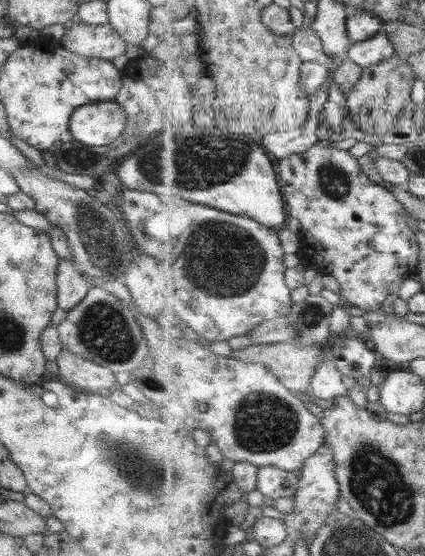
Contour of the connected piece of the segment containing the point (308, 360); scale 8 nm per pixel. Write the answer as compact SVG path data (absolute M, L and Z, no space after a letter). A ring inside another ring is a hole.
M253 343L246 348L233 350L232 356L241 361L265 364L294 394L304 394L310 391L311 383L317 366L323 359L323 348L321 345L295 345L294 343L258 344Z

